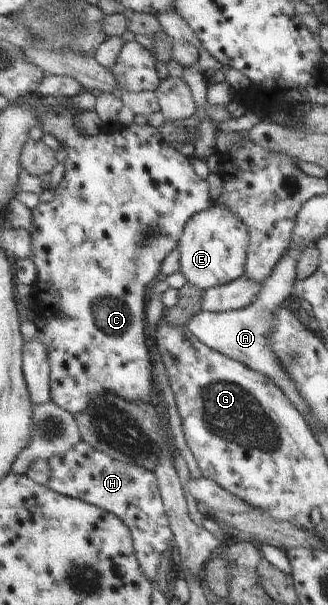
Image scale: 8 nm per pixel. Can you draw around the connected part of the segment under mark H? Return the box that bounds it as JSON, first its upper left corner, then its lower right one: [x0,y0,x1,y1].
[48,441,176,585]

